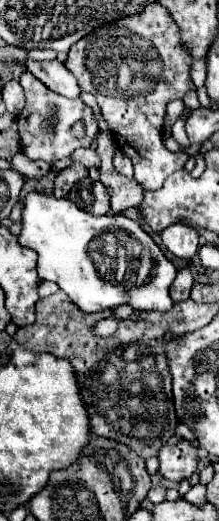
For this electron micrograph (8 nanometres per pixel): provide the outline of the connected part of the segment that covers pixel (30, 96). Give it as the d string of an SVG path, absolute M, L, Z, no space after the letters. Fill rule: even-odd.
M24 70L18 78L20 86L24 88L26 96L26 106L18 114L18 134L20 134L20 150L30 158L30 160L44 160L44 162L56 162L64 156L70 156L76 148L90 146L92 140L98 134L98 124L94 120L92 108L88 108L80 98L78 100L66 100L60 94L54 94L48 90L38 78L34 78L28 70ZM82 120L86 124L86 134L84 138L76 138L72 134L72 126Z

